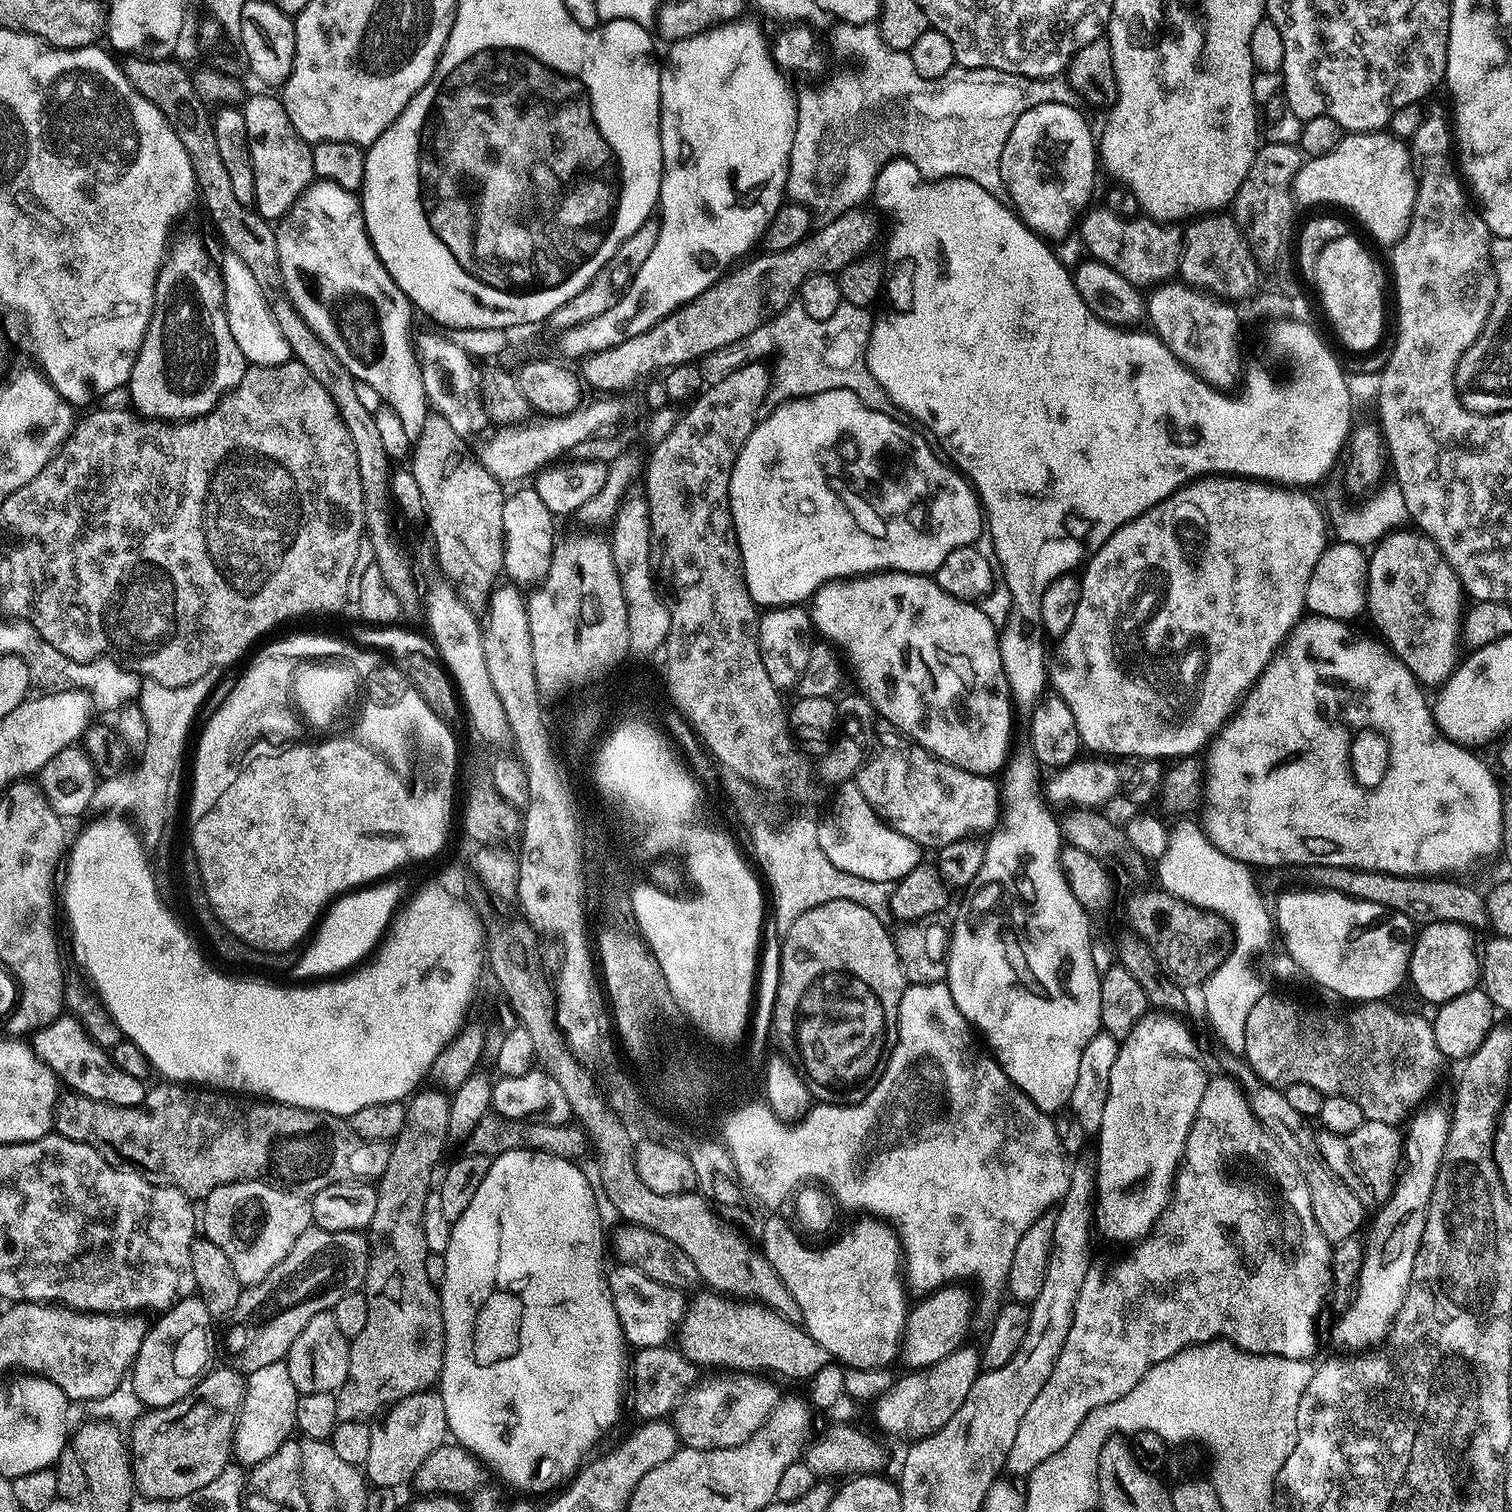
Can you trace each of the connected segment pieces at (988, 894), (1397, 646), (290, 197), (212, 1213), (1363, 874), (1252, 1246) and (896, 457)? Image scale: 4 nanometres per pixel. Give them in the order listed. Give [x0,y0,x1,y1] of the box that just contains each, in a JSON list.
[[946,747,1101,1114],[1366,530,1462,685],[242,90,313,222],[202,1180,313,1286],[1307,865,1488,930],[1006,1074,1334,1478],[728,388,986,610]]

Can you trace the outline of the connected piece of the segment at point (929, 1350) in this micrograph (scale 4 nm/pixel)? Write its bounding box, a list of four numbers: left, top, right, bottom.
[898,1286,974,1370]

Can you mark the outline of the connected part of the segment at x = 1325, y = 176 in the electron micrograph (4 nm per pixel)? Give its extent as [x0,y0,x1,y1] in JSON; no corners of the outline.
[1292,130,1416,246]

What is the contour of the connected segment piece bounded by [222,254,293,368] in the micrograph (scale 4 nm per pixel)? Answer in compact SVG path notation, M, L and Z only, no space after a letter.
M228 254L222 263L222 279L224 281L224 309L230 322L227 335L236 343L236 348L252 366L269 368L286 364L293 359L286 338L282 338L282 330L278 330L278 322L274 322L268 300L262 294L262 286L258 286L254 274L250 274L250 266L242 262L242 258Z

